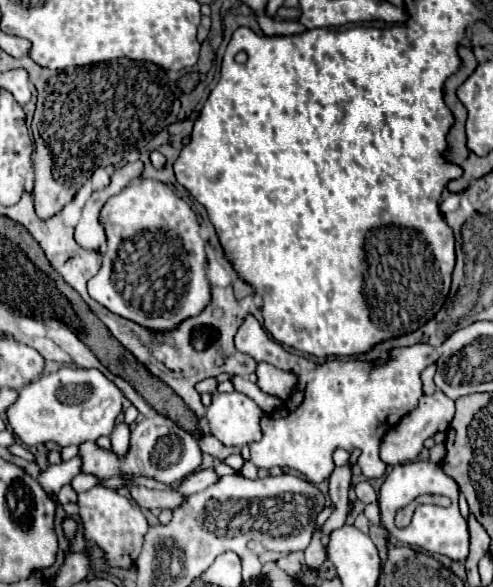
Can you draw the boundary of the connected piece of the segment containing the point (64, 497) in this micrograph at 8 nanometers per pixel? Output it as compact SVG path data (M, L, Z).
M68 484L62 487L60 492L58 493L58 496L56 496L56 499L57 498L58 498L59 504L64 505L67 503L77 503L78 495L72 489L71 485Z

